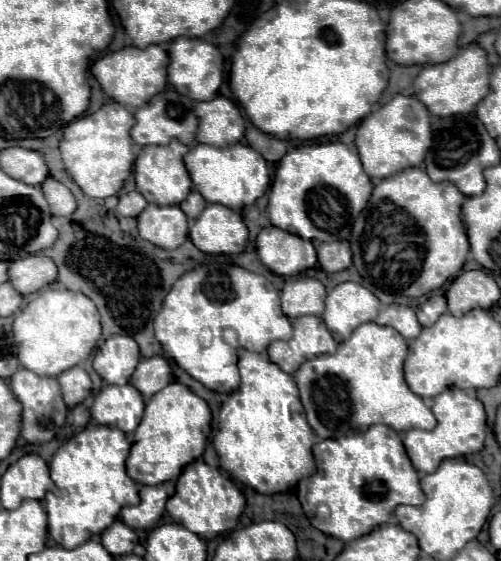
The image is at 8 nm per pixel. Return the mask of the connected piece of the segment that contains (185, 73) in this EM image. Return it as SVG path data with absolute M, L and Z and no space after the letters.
M179 37L169 47L167 77L169 77L169 83L177 89L177 93L189 99L195 99L195 101L213 99L223 81L223 55L215 45L205 43L203 39Z

